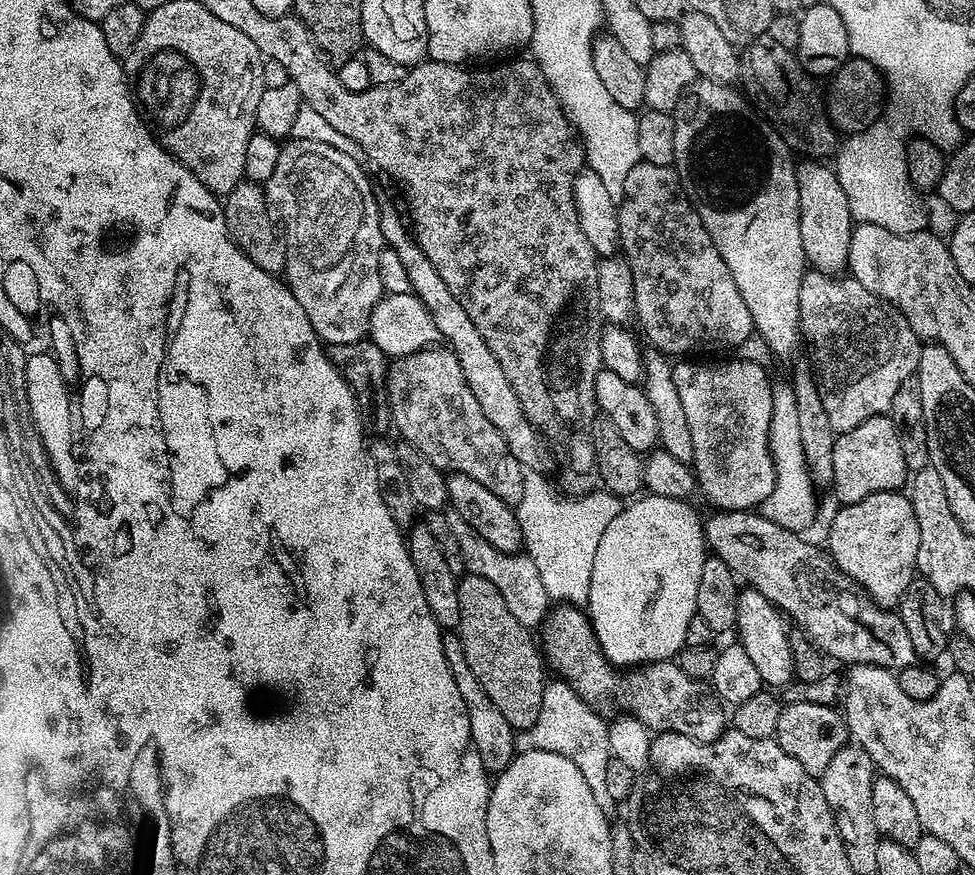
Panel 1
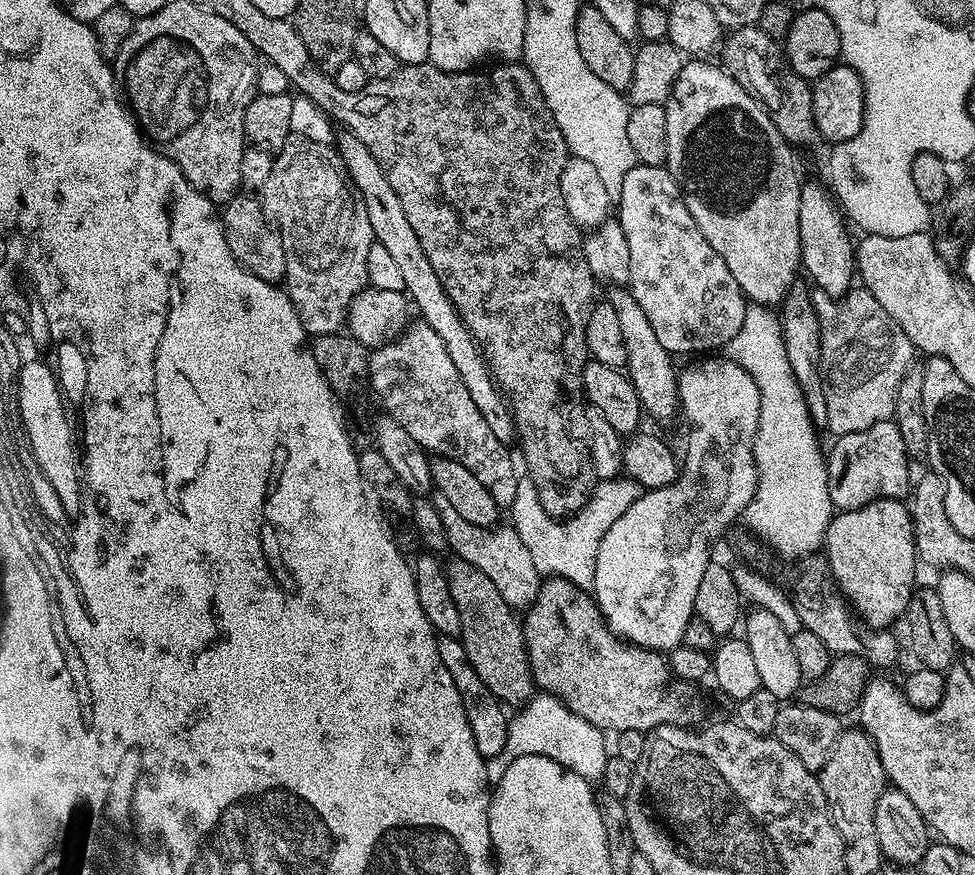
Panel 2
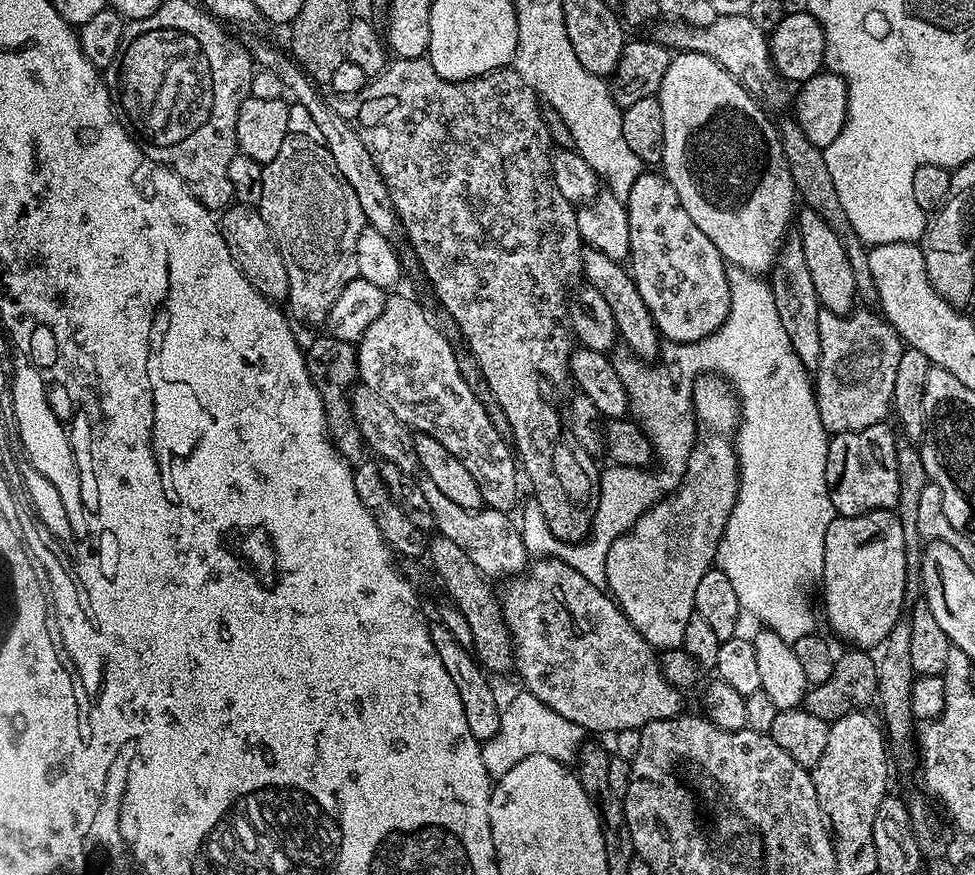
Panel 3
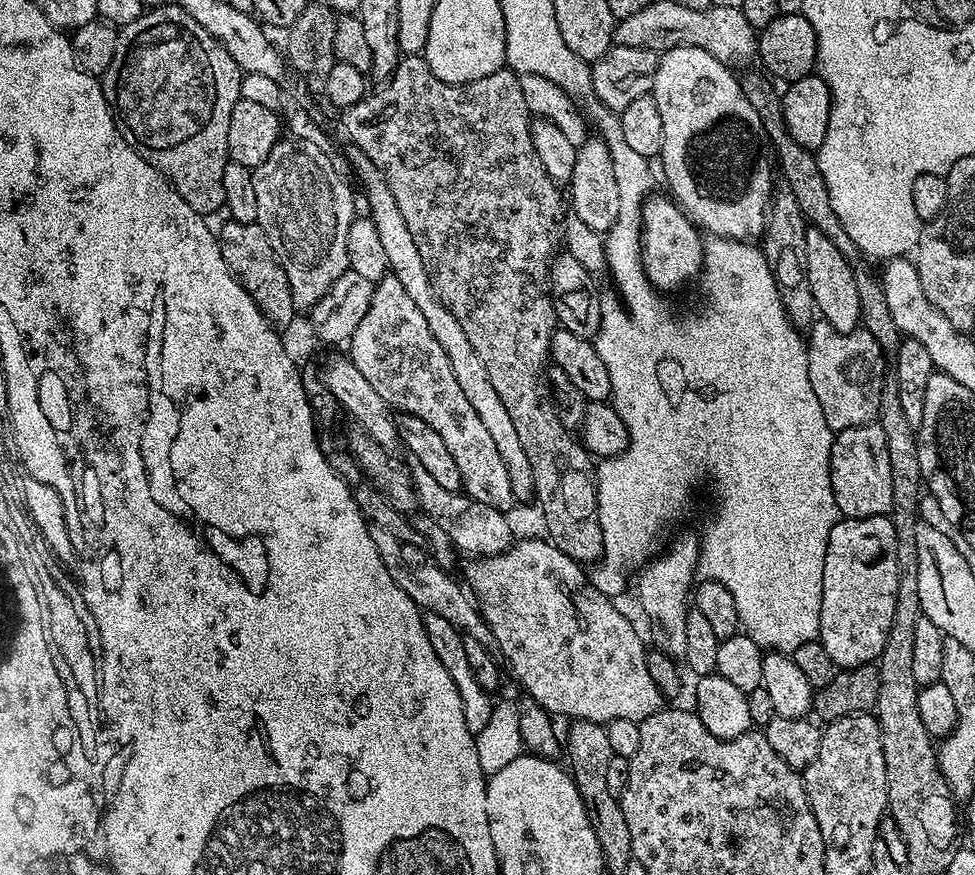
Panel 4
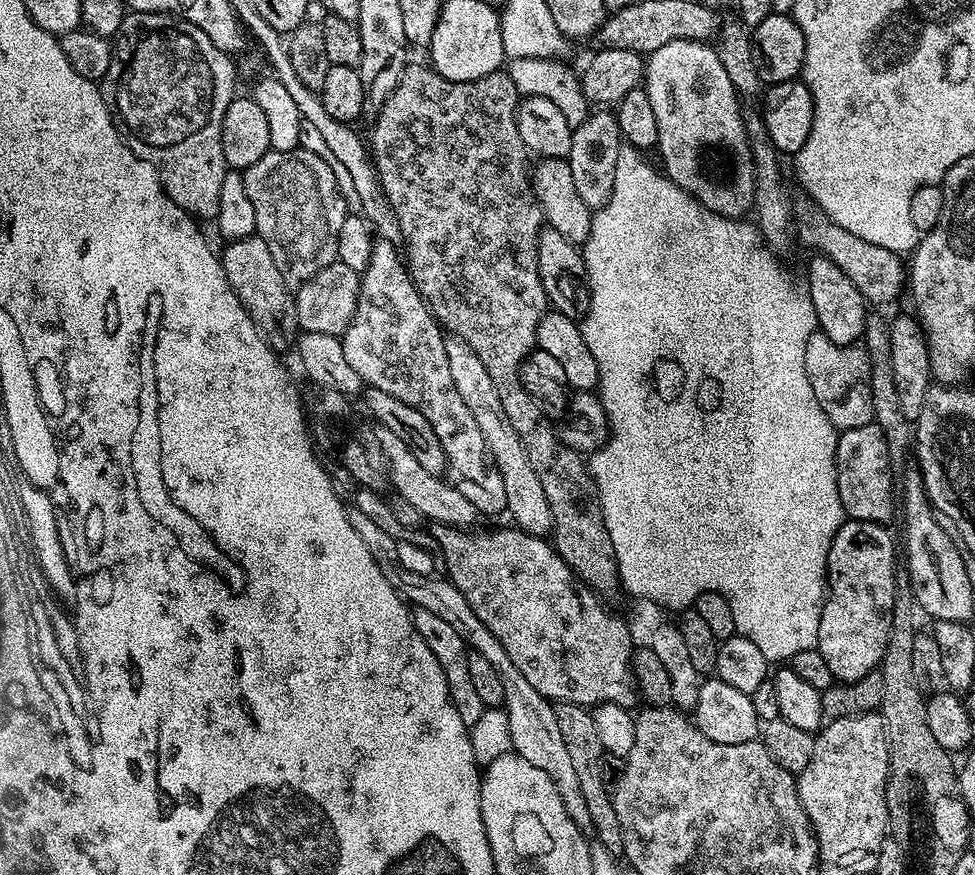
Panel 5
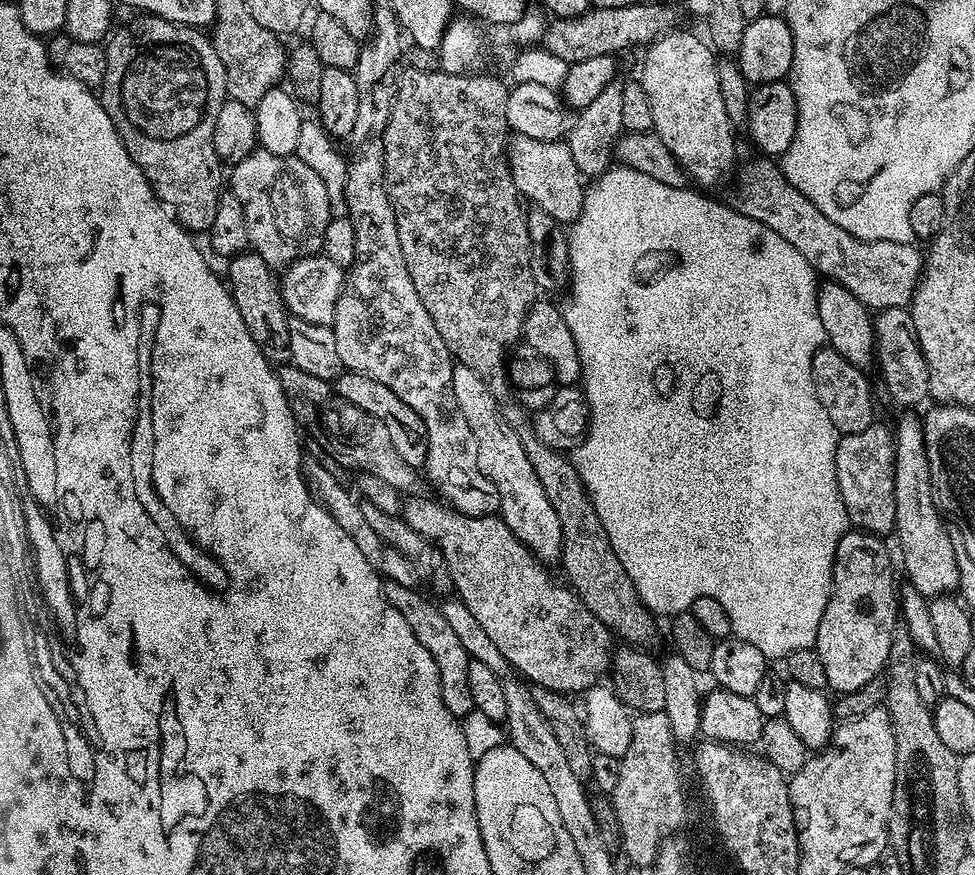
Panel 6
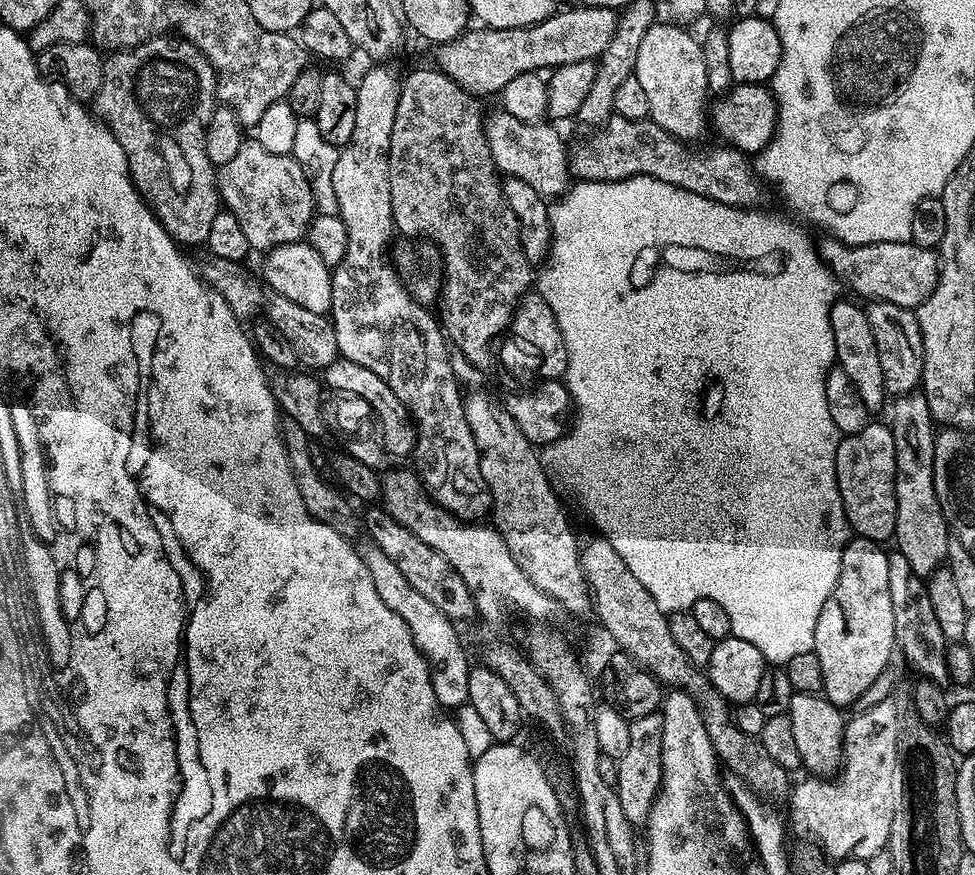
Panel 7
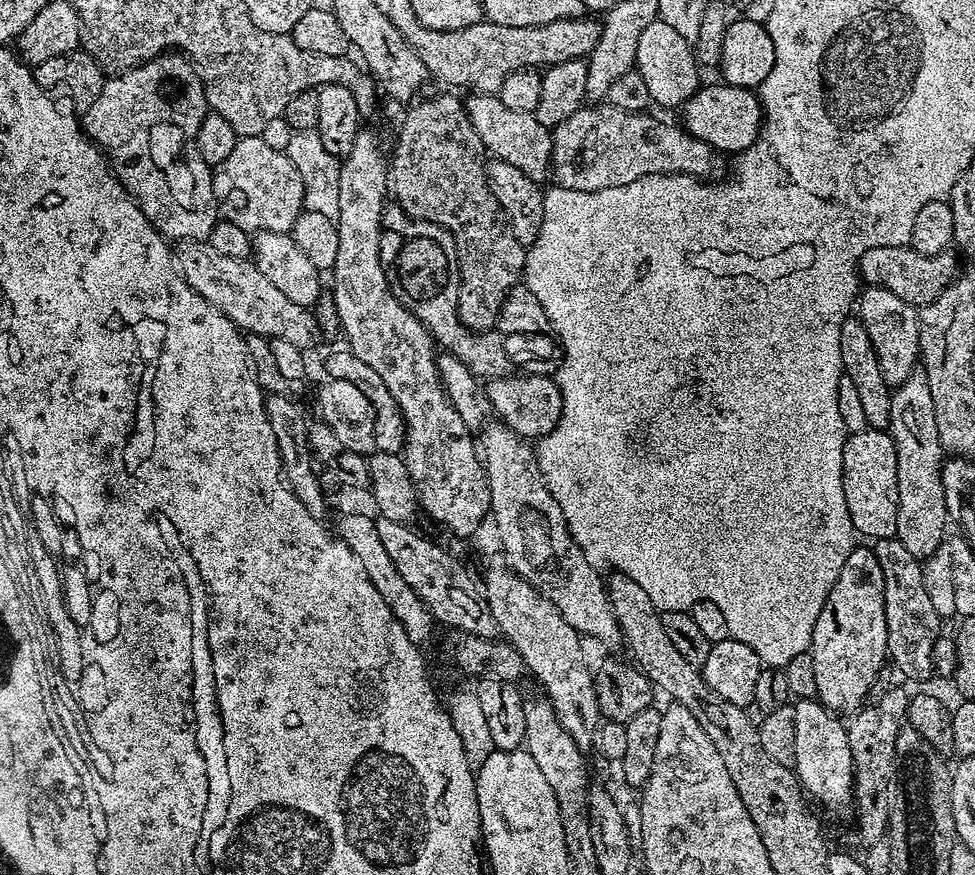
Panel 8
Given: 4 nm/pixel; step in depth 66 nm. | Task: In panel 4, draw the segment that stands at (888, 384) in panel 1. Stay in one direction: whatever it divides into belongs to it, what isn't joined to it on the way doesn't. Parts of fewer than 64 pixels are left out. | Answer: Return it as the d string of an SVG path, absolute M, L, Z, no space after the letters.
M817 319L806 336L808 349L808 377L822 406L822 415L833 433L875 421L880 386L885 379L886 353L879 342L863 326L852 332L839 332L830 322Z

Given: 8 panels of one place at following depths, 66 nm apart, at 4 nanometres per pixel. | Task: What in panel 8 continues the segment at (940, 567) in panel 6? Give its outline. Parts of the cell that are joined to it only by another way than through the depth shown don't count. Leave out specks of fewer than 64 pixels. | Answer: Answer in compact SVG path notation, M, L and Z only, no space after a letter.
M917 366L906 382L892 389L888 428L898 454L898 526L895 539L900 540L910 554L923 562L930 554L934 554L934 550L942 547L944 527L950 520L940 477L946 453L938 438L938 422L934 422L934 398L930 398L930 382L926 382L923 367Z

